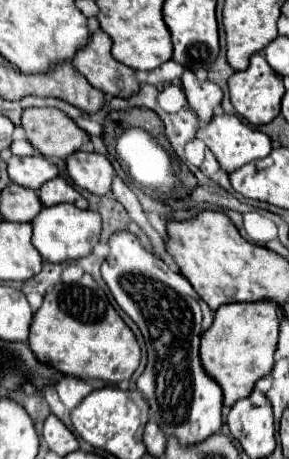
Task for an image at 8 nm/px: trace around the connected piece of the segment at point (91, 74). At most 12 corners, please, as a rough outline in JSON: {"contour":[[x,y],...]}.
{"contour":[[101,30],[73,64],[95,88],[131,98],[141,86],[135,70],[111,56]]}

